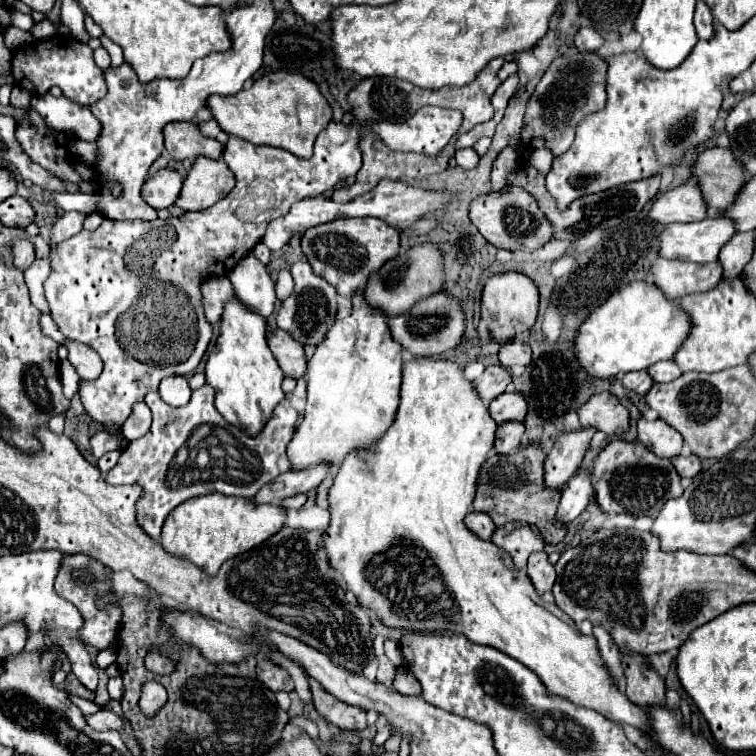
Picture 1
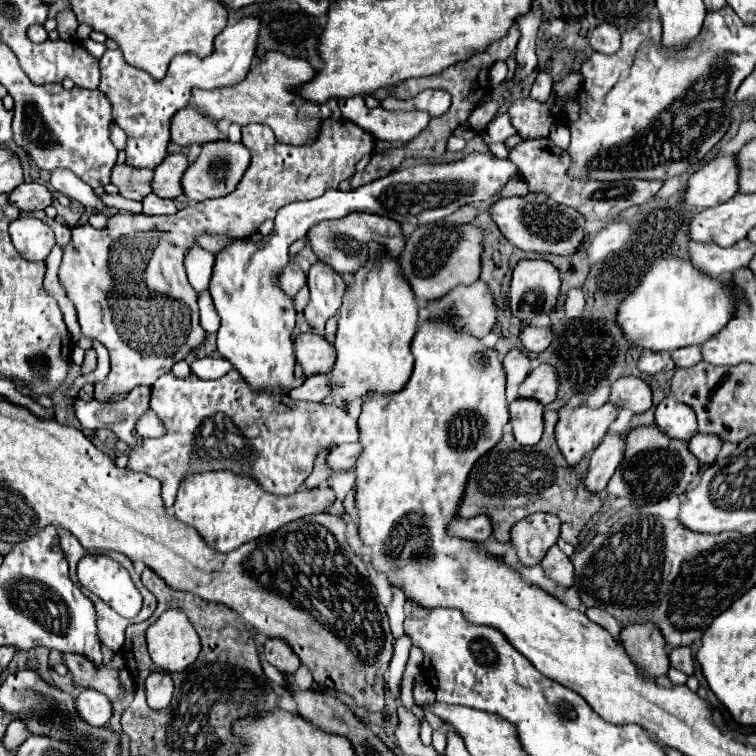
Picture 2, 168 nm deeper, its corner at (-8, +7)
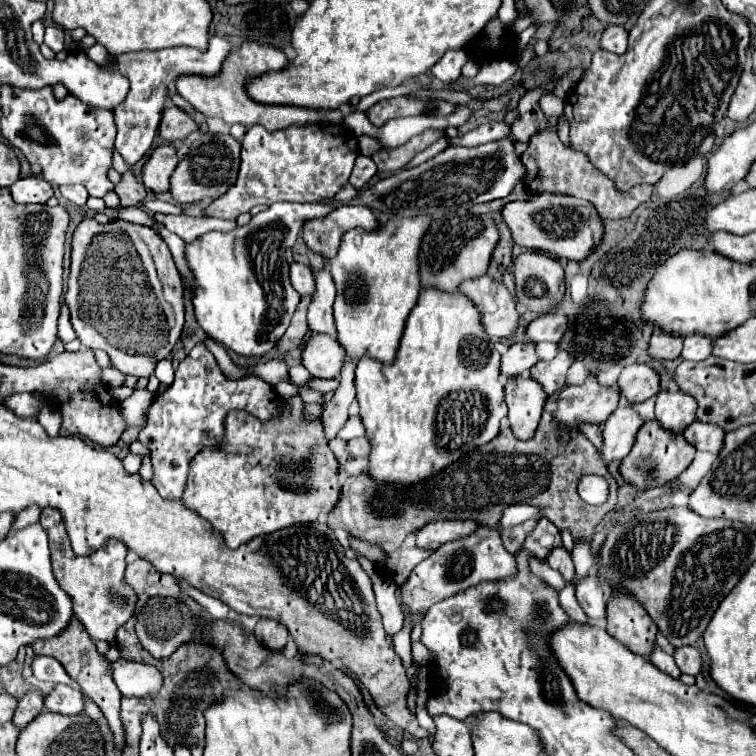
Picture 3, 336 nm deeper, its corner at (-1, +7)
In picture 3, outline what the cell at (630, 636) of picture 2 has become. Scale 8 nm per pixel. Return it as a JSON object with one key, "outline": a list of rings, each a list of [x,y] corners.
{"outline":[[[616,594],[608,600],[606,608],[608,634],[622,642],[638,656],[650,658],[656,646],[656,624],[646,610],[628,594]]]}

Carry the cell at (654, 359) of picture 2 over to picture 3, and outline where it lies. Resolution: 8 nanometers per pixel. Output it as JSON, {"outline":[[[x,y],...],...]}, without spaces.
{"outline":[[[654,332],[650,338],[648,356],[666,362],[666,360],[676,360],[680,356],[680,350],[682,350],[682,340],[674,336],[662,336],[662,332]]]}

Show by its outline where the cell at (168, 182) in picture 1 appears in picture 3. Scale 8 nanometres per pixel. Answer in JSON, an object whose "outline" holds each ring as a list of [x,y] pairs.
{"outline":[[[160,146],[152,152],[142,170],[142,184],[154,194],[168,192],[170,176],[178,164],[176,150],[172,146]]]}

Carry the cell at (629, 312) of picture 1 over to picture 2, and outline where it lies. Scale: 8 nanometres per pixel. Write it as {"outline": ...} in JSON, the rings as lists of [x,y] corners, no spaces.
{"outline":[[[671,256],[657,260],[641,284],[619,304],[617,322],[633,346],[671,352],[689,344],[703,344],[715,336],[733,318],[743,298],[745,294],[739,286],[707,278],[703,272],[697,272],[689,260]]]}

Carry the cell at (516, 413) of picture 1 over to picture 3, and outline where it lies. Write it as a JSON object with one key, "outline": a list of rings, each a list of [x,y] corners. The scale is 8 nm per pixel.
{"outline":[[[558,352],[558,356],[550,362],[538,362],[530,368],[530,376],[544,388],[550,396],[566,386],[566,372],[572,366],[574,358],[568,352]]]}

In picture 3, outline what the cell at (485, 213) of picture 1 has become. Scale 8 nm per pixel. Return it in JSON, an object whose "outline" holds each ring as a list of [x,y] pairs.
{"outline":[[[536,194],[530,200],[508,202],[502,208],[502,218],[508,224],[516,244],[528,250],[540,250],[566,260],[584,260],[594,252],[602,238],[602,220],[598,220],[594,206],[586,200],[574,200],[562,194]]]}

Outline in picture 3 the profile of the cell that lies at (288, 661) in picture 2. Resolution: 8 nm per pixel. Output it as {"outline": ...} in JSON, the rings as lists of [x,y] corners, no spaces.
{"outline":[[[258,620],[254,628],[254,636],[268,650],[278,650],[278,652],[282,652],[288,642],[286,628],[282,628],[282,624],[274,624],[274,620]]]}

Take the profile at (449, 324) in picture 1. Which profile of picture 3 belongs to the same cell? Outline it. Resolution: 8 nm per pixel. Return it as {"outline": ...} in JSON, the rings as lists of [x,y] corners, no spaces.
{"outline":[[[480,276],[476,280],[462,282],[458,286],[458,292],[474,302],[476,310],[482,314],[484,332],[490,338],[512,336],[520,314],[516,310],[514,296],[510,296],[502,282],[496,282],[490,276]]]}

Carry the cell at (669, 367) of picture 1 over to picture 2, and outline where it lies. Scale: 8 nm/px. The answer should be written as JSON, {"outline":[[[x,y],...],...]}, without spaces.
{"outline":[[[697,344],[687,346],[687,348],[673,350],[671,356],[673,356],[673,360],[675,360],[675,366],[679,366],[679,368],[689,368],[689,366],[699,364],[699,362],[703,360],[703,356],[701,356],[701,346],[697,346]]]}

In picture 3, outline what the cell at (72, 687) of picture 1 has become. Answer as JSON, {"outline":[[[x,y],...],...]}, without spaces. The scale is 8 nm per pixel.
{"outline":[[[74,620],[74,624],[70,624],[70,628],[66,628],[66,632],[62,632],[62,636],[58,636],[54,640],[38,640],[38,644],[32,644],[32,648],[36,654],[56,658],[66,668],[68,676],[72,680],[76,680],[80,684],[82,692],[90,700],[94,700],[98,704],[98,708],[104,712],[104,716],[114,732],[114,744],[116,744],[116,748],[122,748],[122,744],[124,744],[124,728],[120,722],[122,694],[112,680],[112,662],[106,656],[98,654],[94,642],[90,640],[90,636],[86,636],[86,630],[82,628],[82,624],[78,624],[78,620]]]}

